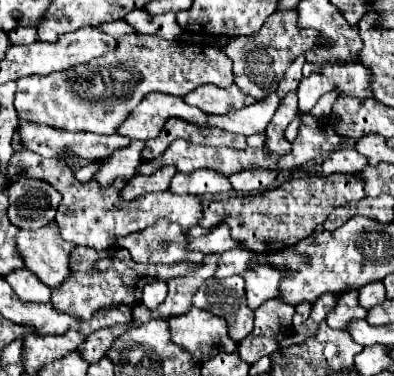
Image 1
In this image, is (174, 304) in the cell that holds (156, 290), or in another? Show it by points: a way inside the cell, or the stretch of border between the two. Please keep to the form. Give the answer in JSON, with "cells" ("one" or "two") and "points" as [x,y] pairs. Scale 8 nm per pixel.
{"cells":"two","points":[[141,303],[150,310],[158,308],[166,299],[168,291],[167,281]]}

